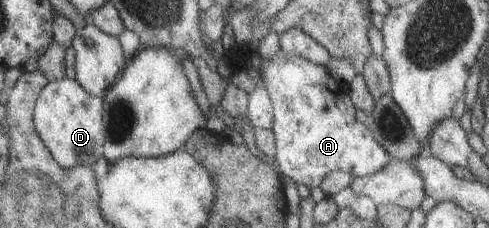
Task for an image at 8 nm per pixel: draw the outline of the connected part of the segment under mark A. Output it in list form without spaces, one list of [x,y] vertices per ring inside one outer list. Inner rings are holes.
[[[277,51],[273,57],[260,60],[259,83],[263,84],[269,96],[272,109],[272,124],[277,169],[294,183],[303,183],[308,189],[317,187],[319,181],[330,171],[343,171],[352,178],[379,171],[390,162],[387,152],[373,139],[367,122],[355,120],[355,107],[345,91],[333,87],[333,80],[324,66],[315,65],[295,55],[285,55]]]

